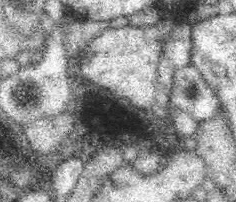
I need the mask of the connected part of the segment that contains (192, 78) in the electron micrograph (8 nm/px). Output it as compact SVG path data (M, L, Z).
M192 64L176 71L167 93L169 104L187 112L196 122L218 112L218 96Z

